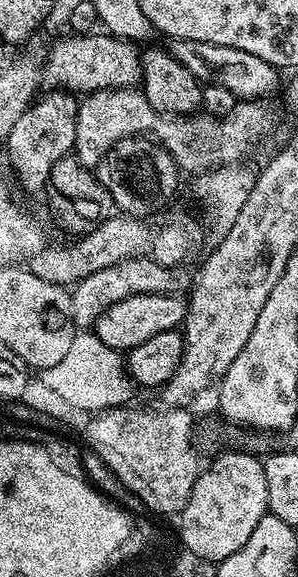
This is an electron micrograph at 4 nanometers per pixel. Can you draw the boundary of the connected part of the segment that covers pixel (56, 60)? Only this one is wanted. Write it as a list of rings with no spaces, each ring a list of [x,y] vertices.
[[[73,32],[69,36],[59,39],[50,48],[49,55],[43,58],[43,82],[46,87],[84,96],[94,90],[128,90],[142,81],[141,54],[132,41],[106,32]]]

